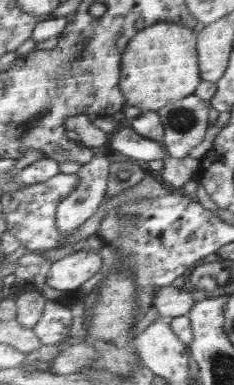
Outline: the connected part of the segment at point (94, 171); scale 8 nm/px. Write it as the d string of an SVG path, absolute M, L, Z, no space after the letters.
M103 151L77 173L80 175L80 186L58 209L58 225L63 234L77 232L99 211L111 181L111 165L113 162L107 158L107 151Z

